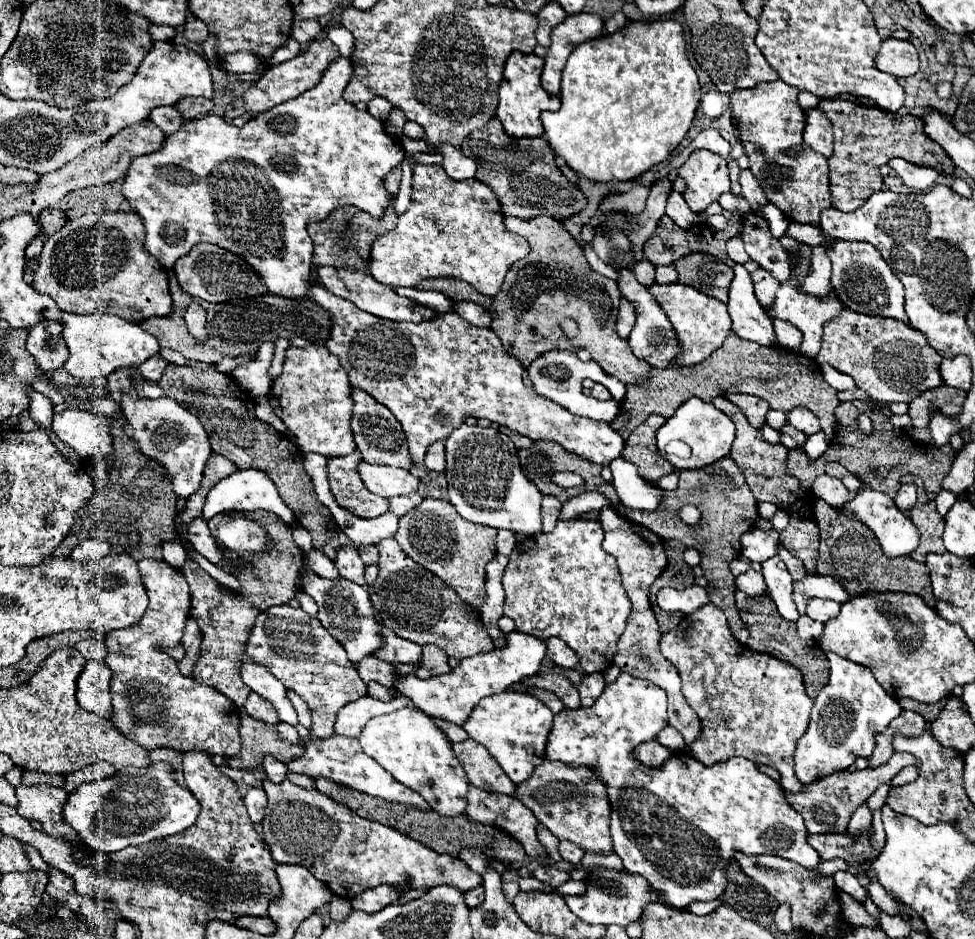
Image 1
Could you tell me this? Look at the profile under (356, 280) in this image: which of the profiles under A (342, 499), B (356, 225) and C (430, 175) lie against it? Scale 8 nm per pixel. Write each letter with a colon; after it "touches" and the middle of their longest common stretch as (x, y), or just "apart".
A: apart
B: touches (343, 267)
C: touches (381, 283)

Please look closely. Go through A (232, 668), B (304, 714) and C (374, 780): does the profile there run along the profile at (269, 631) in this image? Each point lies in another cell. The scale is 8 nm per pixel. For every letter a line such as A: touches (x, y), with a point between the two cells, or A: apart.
A: touches (249, 633)
B: touches (304, 702)
C: touches (322, 738)

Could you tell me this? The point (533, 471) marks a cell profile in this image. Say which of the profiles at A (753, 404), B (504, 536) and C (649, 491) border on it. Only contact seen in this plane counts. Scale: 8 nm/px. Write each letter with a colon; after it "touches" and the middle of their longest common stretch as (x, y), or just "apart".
A: apart
B: apart
C: touches (615, 494)

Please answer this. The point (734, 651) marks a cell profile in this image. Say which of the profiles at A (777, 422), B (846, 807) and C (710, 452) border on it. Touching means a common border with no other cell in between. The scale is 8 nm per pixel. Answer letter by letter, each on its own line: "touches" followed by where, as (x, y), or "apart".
A: apart
B: touches (795, 792)
C: apart

